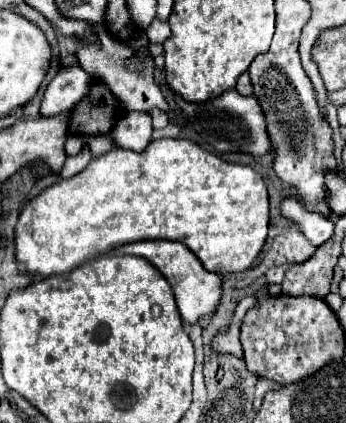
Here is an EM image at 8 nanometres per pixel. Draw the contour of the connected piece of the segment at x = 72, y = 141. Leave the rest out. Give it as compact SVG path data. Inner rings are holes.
M69 136L67 144L65 144L65 152L67 152L67 156L75 156L83 150L83 146L85 146L85 140L81 136Z

